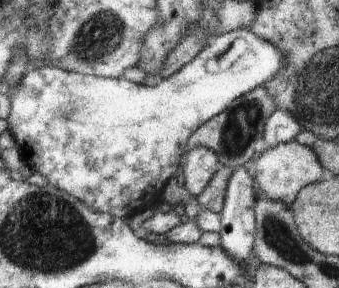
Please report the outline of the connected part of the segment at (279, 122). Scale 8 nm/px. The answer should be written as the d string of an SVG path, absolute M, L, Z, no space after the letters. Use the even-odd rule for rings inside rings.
M276 109L267 120L264 129L266 150L272 149L278 144L288 143L304 139L300 123L291 112L283 109Z

